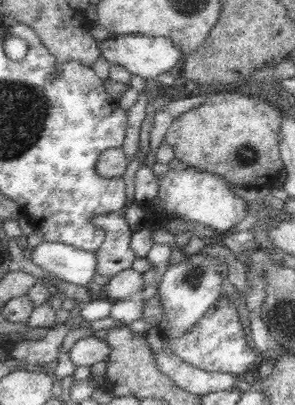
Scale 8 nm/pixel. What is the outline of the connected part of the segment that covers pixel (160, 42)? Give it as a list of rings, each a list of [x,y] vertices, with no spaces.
[[[117,35],[99,41],[100,55],[112,65],[123,65],[131,74],[142,79],[157,79],[160,73],[173,71],[181,51],[167,36]]]

